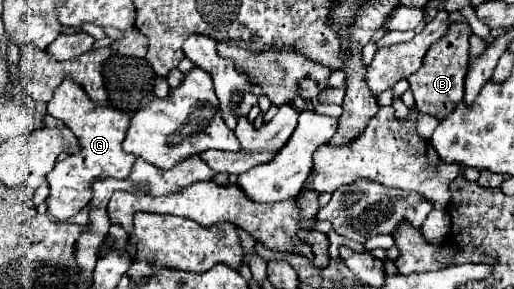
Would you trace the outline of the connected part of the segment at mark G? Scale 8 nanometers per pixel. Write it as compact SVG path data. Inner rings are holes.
M63 80L63 84L55 88L53 98L47 104L47 110L53 118L61 120L79 140L79 152L57 160L53 170L46 176L50 190L49 198L46 199L49 204L49 212L57 220L65 222L89 204L91 186L95 180L109 178L109 176L113 178L129 176L135 156L127 154L121 148L121 144L127 134L127 126L131 118L125 112L117 112L111 106L99 106L99 104L95 106L85 94L85 90L73 80Z

